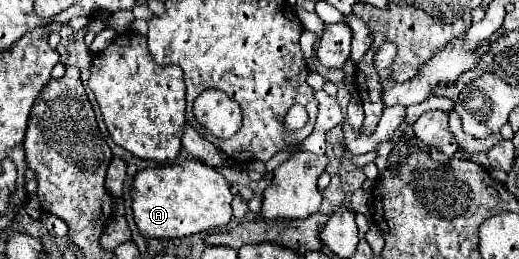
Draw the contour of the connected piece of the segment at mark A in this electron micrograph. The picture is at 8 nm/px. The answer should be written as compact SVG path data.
M195 158L175 166L145 168L135 174L131 188L135 224L145 238L183 238L227 226L231 220L231 200L233 194L223 174Z

